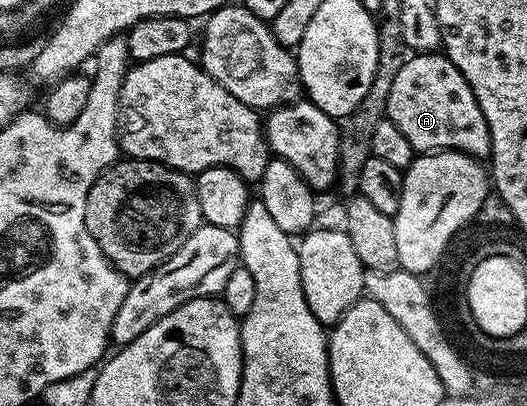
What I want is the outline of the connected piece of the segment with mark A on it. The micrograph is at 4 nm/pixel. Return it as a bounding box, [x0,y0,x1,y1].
[385,52,491,160]

